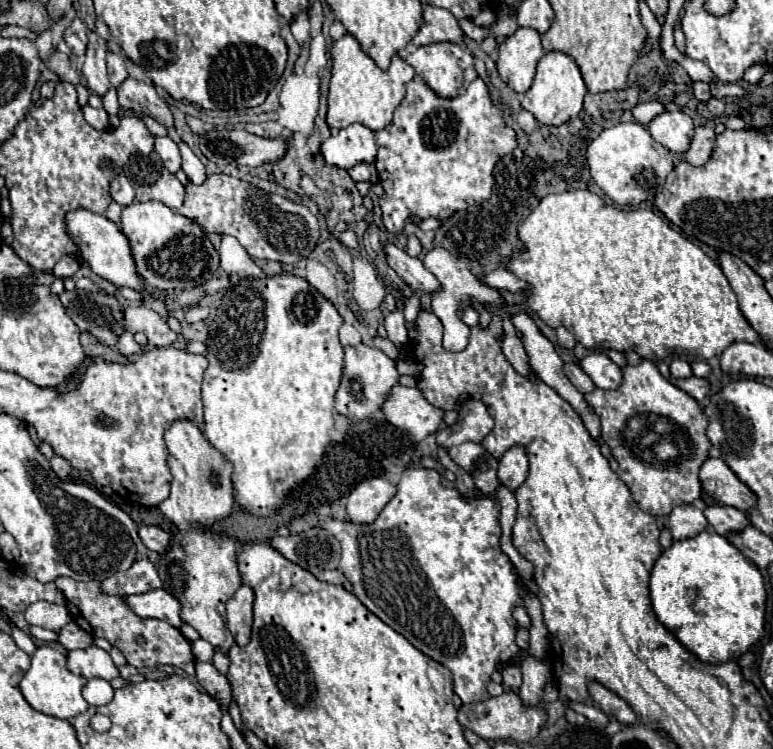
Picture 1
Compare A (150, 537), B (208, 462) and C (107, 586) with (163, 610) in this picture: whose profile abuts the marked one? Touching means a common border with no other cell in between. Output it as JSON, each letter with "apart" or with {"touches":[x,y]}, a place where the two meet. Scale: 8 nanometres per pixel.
{"A":"apart","B":{"touches":[177,600]},"C":{"touches":[144,592]}}

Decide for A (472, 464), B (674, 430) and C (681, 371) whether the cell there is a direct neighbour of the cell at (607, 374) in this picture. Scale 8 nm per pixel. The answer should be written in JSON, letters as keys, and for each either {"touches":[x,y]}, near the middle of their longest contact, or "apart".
{"A":"apart","B":{"touches":[612,389]},"C":"apart"}

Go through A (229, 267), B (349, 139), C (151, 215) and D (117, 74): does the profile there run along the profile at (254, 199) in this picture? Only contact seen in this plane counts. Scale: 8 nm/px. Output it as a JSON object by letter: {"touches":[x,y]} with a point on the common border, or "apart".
{"A":{"touches":[240,243]},"B":"apart","C":{"touches":[193,220]},"D":"apart"}

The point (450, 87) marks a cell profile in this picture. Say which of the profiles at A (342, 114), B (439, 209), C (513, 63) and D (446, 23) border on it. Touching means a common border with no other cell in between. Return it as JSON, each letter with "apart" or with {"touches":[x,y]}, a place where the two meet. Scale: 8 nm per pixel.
{"A":{"touches":[409,65]},"B":{"touches":[438,95]},"C":"apart","D":{"touches":[439,42]}}

